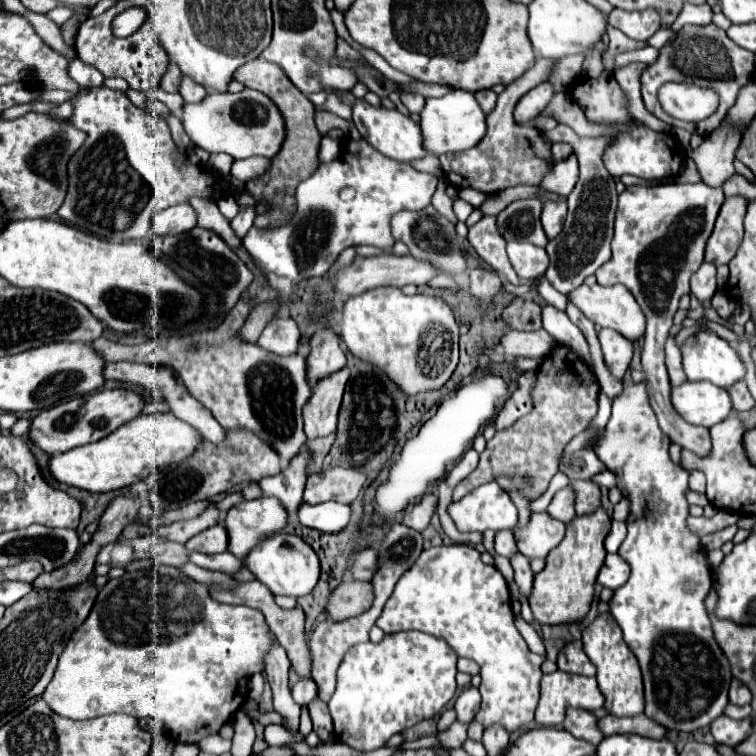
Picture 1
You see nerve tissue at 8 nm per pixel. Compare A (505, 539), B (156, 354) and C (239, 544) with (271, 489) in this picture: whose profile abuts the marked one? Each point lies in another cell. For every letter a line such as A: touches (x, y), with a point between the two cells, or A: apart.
A: apart
B: touches (295, 455)
C: touches (281, 503)

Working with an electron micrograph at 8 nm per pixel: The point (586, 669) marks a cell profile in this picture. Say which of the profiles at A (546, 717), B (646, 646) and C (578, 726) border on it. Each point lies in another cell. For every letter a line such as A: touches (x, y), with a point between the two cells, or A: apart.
A: touches (575, 673)
B: apart
C: apart

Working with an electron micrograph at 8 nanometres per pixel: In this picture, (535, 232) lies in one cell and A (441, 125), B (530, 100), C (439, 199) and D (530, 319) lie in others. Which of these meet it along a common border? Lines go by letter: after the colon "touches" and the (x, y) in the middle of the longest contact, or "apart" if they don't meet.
A: apart
B: apart
C: apart
D: apart

